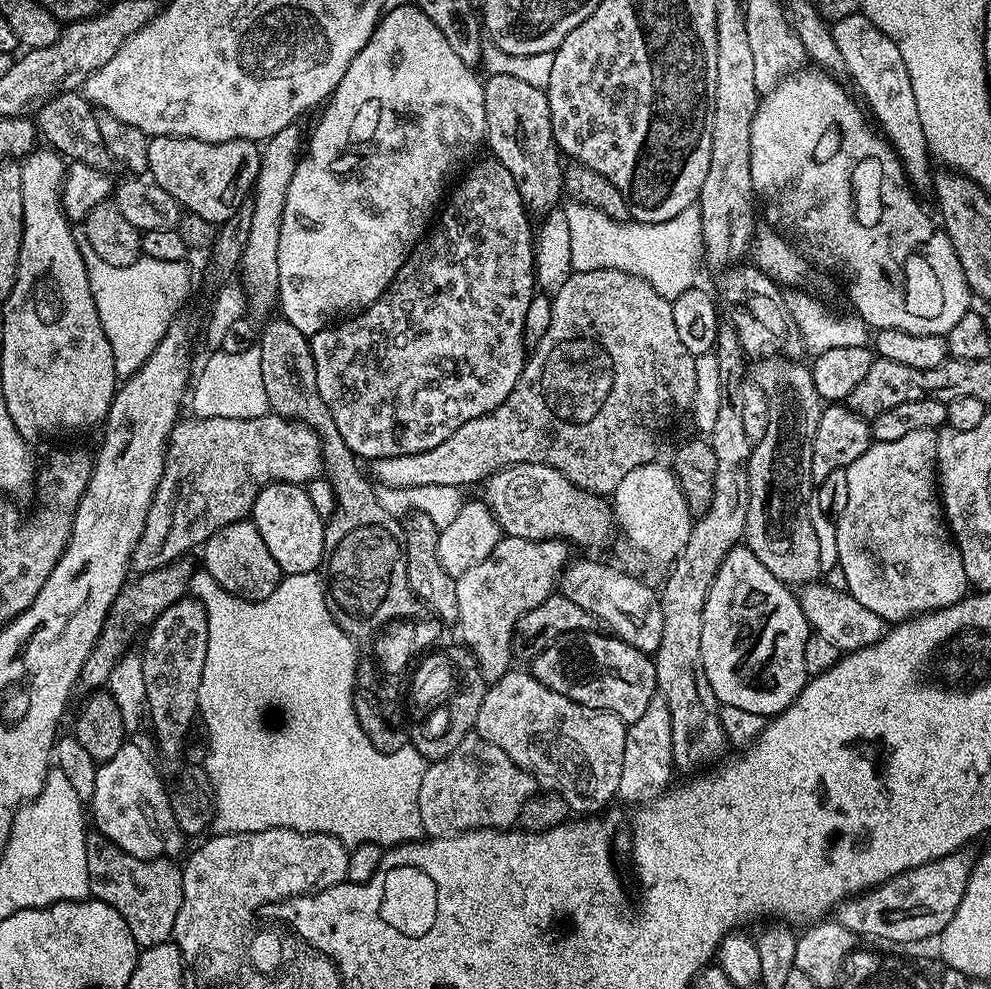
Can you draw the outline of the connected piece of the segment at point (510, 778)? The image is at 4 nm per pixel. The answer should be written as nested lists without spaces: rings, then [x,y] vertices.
[[[469,734],[446,758],[433,760],[422,774],[418,814],[429,837],[454,836],[475,828],[508,830],[519,821],[520,811],[537,791],[535,778],[520,768],[504,750],[489,740]]]

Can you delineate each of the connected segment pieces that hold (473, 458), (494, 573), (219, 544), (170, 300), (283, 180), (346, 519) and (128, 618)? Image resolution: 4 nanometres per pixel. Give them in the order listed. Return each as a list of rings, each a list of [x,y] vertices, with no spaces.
[[[607,268],[606,270],[572,272],[571,276],[566,278],[565,284],[551,297],[551,302],[550,326],[546,326],[546,334],[542,334],[542,338],[531,349],[530,355],[525,359],[522,374],[518,378],[514,390],[510,390],[506,402],[502,402],[502,406],[498,406],[487,416],[474,418],[465,428],[454,430],[454,434],[450,434],[450,438],[446,438],[446,442],[434,446],[434,450],[426,450],[418,454],[402,454],[404,460],[408,460],[408,464],[404,464],[404,468],[400,468],[400,472],[382,472],[376,468],[374,472],[375,479],[378,480],[381,476],[384,476],[384,479],[379,482],[380,484],[388,480],[388,476],[392,476],[392,480],[388,480],[384,486],[390,488],[452,486],[463,489],[465,483],[476,484],[479,480],[480,483],[487,481],[489,476],[508,465],[546,463],[556,467],[570,482],[576,484],[579,488],[597,494],[611,494],[615,492],[618,482],[622,482],[622,478],[626,474],[630,474],[630,470],[634,470],[643,464],[653,463],[655,456],[652,455],[656,452],[656,443],[659,442],[664,427],[675,416],[680,416],[683,412],[684,414],[687,413],[692,407],[692,401],[696,398],[696,387],[694,386],[694,362],[696,357],[692,356],[690,350],[686,350],[686,346],[682,346],[681,340],[678,339],[678,329],[674,327],[672,301],[662,298],[662,294],[658,294],[658,290],[654,290],[654,286],[650,286],[650,282],[646,282],[640,276]]]
[[[505,535],[494,546],[494,550],[478,566],[470,566],[461,576],[455,577],[458,594],[458,618],[456,624],[460,628],[463,647],[469,648],[480,667],[482,678],[487,684],[498,682],[513,667],[512,633],[516,631],[516,623],[522,614],[534,610],[538,602],[549,599],[558,584],[558,577],[569,563],[569,545],[562,540],[532,541]]]
[[[248,518],[236,523],[228,523],[222,529],[216,530],[204,541],[200,554],[204,562],[203,569],[223,589],[242,597],[243,600],[265,601],[274,594],[274,590],[284,577],[278,562],[267,549],[262,534],[258,533],[258,528]]]
[[[82,234],[77,235],[76,241],[86,263],[99,321],[102,322],[107,341],[115,354],[116,375],[128,379],[145,364],[165,336],[166,330],[177,319],[177,311],[185,302],[192,286],[188,262],[155,261],[143,256],[128,267],[113,266],[95,253],[89,240]]]
[[[299,123],[286,126],[278,130],[271,138],[263,141],[260,148],[260,169],[256,185],[252,187],[250,203],[254,206],[254,215],[250,218],[250,238],[246,241],[246,248],[240,259],[238,269],[239,279],[246,289],[246,304],[249,309],[256,312],[268,312],[277,307],[280,298],[280,287],[278,286],[278,238],[282,234],[282,210],[286,210],[286,190],[290,190],[290,178],[294,178],[294,170],[298,166],[302,149],[306,144],[305,133],[300,133]]]
[[[275,318],[258,332],[258,347],[262,358],[262,386],[266,386],[266,398],[269,409],[275,415],[304,424],[320,440],[320,458],[322,472],[334,486],[336,509],[324,525],[325,541],[344,536],[360,524],[371,524],[374,513],[381,512],[382,507],[375,500],[373,481],[364,477],[360,469],[361,461],[342,442],[342,434],[338,434],[338,426],[334,426],[334,414],[326,410],[326,402],[322,402],[322,394],[318,394],[318,378],[314,370],[314,354],[309,337],[302,334],[298,326],[288,320]]]
[[[181,558],[172,561],[171,564],[164,565],[163,568],[154,568],[151,572],[145,572],[129,579],[124,588],[118,594],[118,598],[112,603],[112,609],[108,611],[108,620],[104,623],[104,628],[100,631],[100,636],[96,644],[90,650],[86,662],[80,671],[78,681],[79,687],[85,690],[100,690],[107,685],[110,674],[122,657],[129,651],[128,643],[132,640],[132,635],[141,628],[147,629],[174,602],[178,602],[189,591],[192,583],[194,565],[191,559]]]

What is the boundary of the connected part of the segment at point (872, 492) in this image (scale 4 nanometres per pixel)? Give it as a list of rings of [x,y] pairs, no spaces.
[[[914,430],[895,442],[873,442],[866,454],[846,469],[850,498],[846,498],[846,510],[834,520],[836,560],[844,575],[843,587],[866,610],[874,610],[885,622],[911,620],[926,612],[937,612],[963,600],[970,592],[966,566],[962,566],[962,554],[952,538],[938,495],[936,437],[933,430]]]

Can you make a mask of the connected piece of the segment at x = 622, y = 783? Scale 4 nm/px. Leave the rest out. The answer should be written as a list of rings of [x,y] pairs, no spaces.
[[[657,694],[652,697],[650,706],[646,706],[646,714],[628,725],[626,750],[622,754],[622,778],[618,778],[616,796],[631,806],[643,806],[664,794],[673,783],[672,774],[670,710],[663,696]]]

